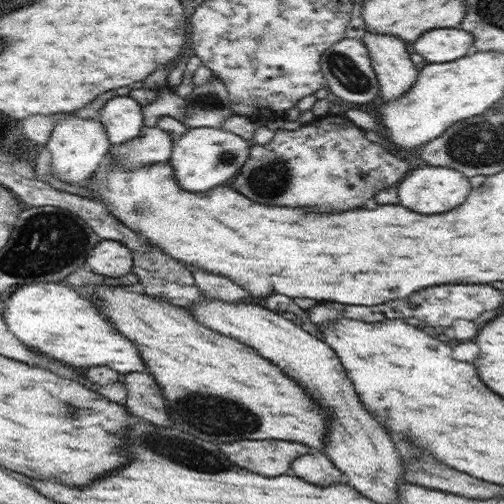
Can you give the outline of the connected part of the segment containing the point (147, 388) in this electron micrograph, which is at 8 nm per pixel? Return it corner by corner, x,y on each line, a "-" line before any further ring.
148,370
126,373
123,384
128,390
125,403
128,413
156,426
173,426
164,394

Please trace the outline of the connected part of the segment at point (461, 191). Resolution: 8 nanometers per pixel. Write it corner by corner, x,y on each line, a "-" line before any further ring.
426,166
426,168
412,170
398,186
400,204
414,210
414,212
420,212
420,214
438,214
438,212
452,210
452,208
460,206
466,200
468,192
470,192
468,178
462,172
450,170
447,167

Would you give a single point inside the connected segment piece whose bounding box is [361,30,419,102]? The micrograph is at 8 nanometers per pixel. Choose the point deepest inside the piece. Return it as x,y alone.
391,62

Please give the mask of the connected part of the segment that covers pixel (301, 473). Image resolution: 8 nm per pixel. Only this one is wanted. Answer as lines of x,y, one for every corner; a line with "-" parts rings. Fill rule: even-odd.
314,452
314,454
306,454
302,458
296,458
292,470
298,478
302,478
302,480
308,478
308,482
316,484
316,486
330,486
330,484
345,480
342,471
334,466
332,460
322,452

